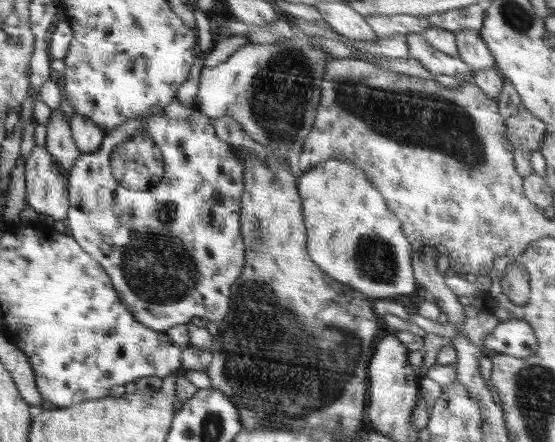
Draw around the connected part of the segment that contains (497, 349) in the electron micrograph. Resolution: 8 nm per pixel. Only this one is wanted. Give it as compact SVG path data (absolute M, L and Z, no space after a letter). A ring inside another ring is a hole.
M507 320L500 322L483 339L485 355L507 354L515 358L531 356L538 350L536 331L528 321Z

